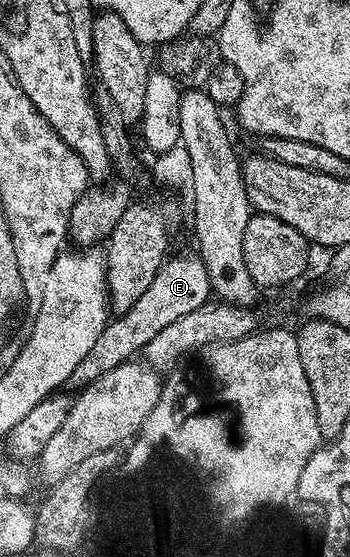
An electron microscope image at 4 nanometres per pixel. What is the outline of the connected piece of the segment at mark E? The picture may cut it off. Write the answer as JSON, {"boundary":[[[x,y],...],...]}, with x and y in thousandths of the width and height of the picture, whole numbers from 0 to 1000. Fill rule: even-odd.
{"boundary":[[[560,458],[497,461],[471,470],[451,494],[440,497],[437,508],[429,508],[429,515],[417,519],[394,542],[383,544],[371,558],[329,567],[300,583],[291,600],[280,601],[277,614],[257,623],[254,636],[203,668],[197,684],[203,697],[240,697],[269,680],[289,679],[329,659],[386,643],[409,632],[414,621],[440,609],[443,601],[451,601],[454,594],[597,542],[606,521],[597,490],[580,467]]]}

